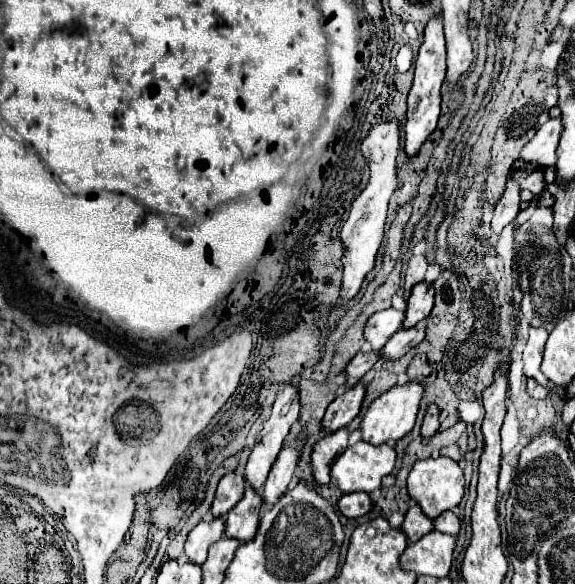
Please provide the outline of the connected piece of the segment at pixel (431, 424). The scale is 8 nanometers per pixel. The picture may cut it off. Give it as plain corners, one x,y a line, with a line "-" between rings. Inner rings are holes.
430,403
428,405
428,411
424,415
424,423
422,423
422,437
432,437
438,431
438,427
440,427
438,415
440,415
438,407
434,403

